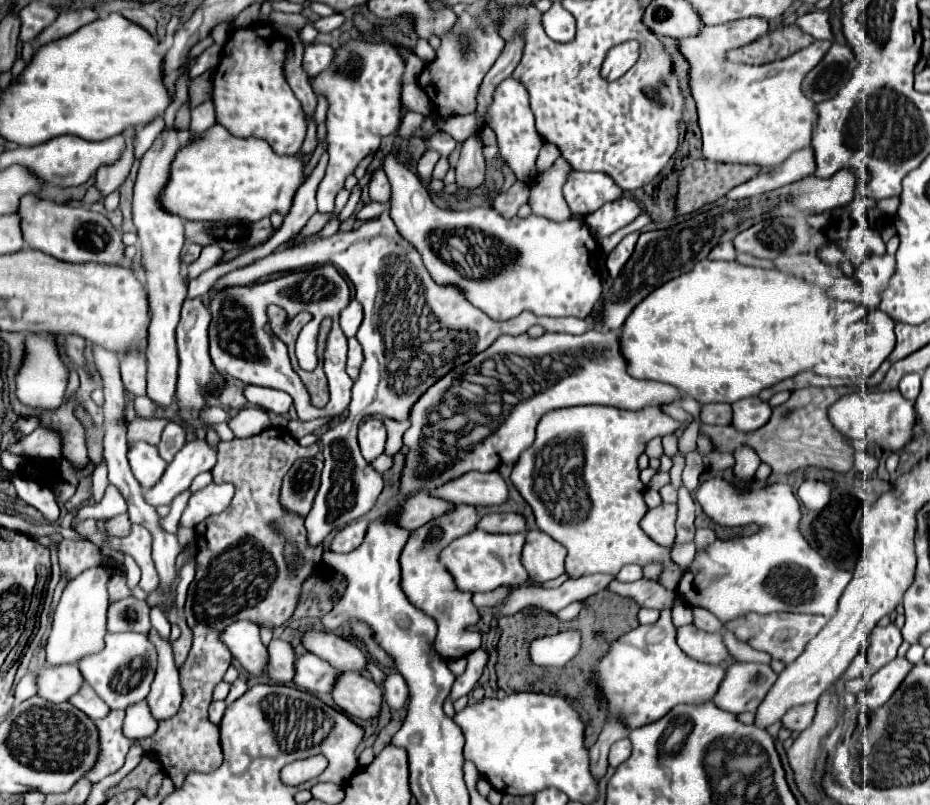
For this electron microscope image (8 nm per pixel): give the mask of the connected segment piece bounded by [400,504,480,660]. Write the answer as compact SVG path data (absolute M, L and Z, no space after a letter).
M458 504L454 510L434 518L432 522L424 524L420 530L414 530L402 550L400 566L402 566L402 590L408 596L408 600L432 616L438 622L438 634L436 634L436 650L444 660L466 656L480 648L480 634L466 634L476 622L478 622L478 610L474 608L470 596L460 590L456 590L456 584L452 582L452 576L444 566L440 566L438 554L444 546L448 546L454 538L460 538L476 528L478 516L476 508L468 504Z

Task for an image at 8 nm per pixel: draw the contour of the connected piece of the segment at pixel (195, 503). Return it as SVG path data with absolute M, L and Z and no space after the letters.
M210 484L206 488L194 492L182 514L180 526L194 528L204 518L208 518L212 514L220 514L230 504L232 496L234 496L232 484Z

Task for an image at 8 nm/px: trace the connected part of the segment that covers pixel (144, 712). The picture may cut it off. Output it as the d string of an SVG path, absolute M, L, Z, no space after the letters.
M146 700L130 704L124 712L126 712L126 716L124 716L122 730L124 730L126 738L146 738L152 732L156 732L158 722L150 714L150 708L148 708Z

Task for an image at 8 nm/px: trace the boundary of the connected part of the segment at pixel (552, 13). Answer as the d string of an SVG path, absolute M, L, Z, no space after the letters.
M554 2L552 8L542 14L542 28L556 42L570 42L572 34L576 34L574 18L572 14L568 14L568 10L560 6L560 2Z

